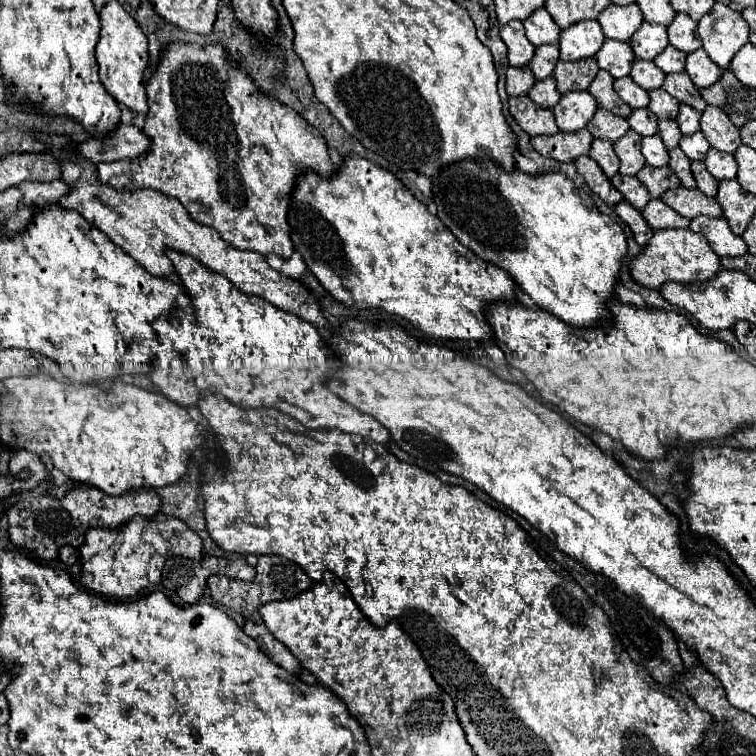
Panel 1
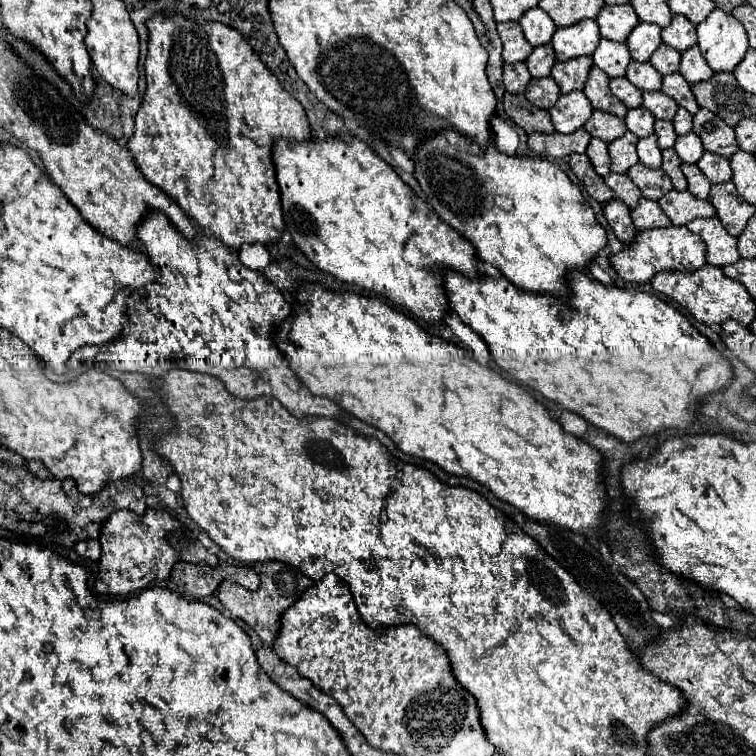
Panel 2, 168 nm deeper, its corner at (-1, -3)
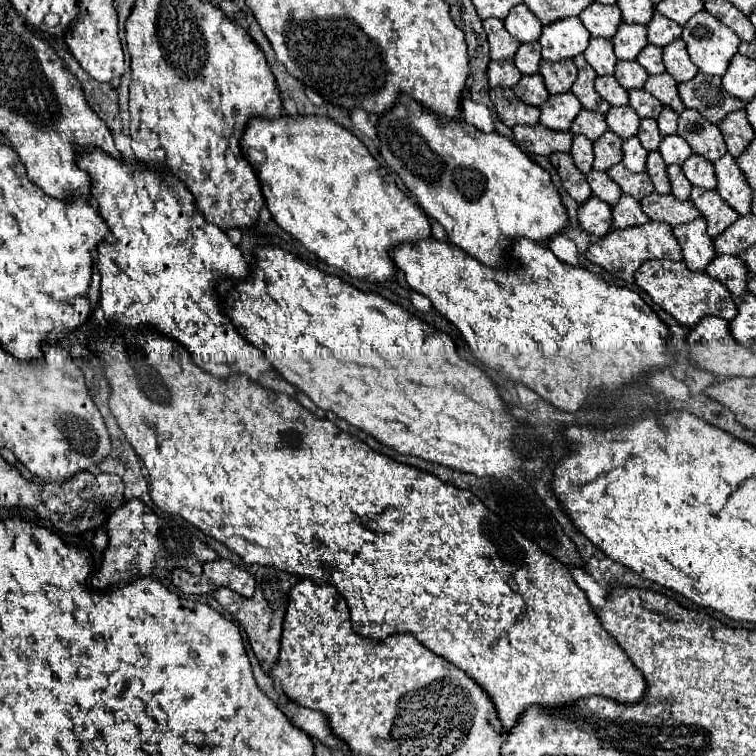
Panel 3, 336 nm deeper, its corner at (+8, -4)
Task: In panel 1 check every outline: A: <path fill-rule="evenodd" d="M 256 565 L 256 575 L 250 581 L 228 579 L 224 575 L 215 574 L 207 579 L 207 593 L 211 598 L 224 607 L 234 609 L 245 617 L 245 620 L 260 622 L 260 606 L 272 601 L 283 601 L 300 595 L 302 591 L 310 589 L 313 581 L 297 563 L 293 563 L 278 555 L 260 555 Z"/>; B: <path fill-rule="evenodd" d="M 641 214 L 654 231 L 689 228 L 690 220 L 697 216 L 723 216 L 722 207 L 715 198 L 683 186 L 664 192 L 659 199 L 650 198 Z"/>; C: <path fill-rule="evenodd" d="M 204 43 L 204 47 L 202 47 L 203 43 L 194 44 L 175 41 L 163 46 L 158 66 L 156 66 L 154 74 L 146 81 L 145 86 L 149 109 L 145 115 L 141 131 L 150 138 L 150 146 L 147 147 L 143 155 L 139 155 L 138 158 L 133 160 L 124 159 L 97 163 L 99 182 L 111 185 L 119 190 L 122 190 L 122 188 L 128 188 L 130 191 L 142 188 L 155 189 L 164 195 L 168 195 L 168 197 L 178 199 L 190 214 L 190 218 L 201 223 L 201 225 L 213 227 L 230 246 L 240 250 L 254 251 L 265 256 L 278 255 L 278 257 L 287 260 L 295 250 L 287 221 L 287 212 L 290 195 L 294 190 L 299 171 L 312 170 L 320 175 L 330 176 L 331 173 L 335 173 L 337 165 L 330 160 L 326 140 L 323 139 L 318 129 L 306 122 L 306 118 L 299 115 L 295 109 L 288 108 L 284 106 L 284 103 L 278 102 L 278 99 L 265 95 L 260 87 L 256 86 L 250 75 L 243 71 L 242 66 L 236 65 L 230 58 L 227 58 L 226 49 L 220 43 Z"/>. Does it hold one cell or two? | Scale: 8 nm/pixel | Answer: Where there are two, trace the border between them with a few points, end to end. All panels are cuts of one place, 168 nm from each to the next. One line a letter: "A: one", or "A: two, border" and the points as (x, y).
A: one
B: two, border (659, 199), (674, 210), (689, 220)
C: one

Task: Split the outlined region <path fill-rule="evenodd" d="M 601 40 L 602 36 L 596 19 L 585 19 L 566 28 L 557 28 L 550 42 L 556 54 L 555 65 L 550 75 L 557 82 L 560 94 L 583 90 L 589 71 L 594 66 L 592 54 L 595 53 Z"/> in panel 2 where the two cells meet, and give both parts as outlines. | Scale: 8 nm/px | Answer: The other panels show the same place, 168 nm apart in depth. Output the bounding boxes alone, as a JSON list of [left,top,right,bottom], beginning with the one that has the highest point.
[[550,19,601,61],[550,56,594,94]]

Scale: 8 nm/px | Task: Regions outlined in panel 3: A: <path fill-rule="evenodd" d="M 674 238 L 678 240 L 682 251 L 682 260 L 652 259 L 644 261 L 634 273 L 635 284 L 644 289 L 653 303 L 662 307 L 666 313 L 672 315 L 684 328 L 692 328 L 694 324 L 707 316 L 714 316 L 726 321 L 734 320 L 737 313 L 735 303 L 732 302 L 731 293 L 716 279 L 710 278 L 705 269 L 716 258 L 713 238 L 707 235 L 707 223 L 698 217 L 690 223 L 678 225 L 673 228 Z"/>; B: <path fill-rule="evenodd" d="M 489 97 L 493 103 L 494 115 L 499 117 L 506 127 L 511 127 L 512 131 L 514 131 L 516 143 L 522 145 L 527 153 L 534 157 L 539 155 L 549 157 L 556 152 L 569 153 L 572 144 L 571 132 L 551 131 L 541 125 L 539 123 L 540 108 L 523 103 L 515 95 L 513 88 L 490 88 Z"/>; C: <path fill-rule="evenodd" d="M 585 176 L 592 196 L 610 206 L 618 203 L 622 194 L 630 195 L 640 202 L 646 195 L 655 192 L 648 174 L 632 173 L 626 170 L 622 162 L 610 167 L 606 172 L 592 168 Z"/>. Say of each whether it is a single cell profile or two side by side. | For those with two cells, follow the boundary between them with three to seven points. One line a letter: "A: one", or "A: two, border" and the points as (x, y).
A: two, border (681, 260), (690, 270), (704, 271)
B: two, border (538, 122), (534, 124), (518, 123), (511, 128)
C: two, border (604, 172), (617, 184), (622, 193)

